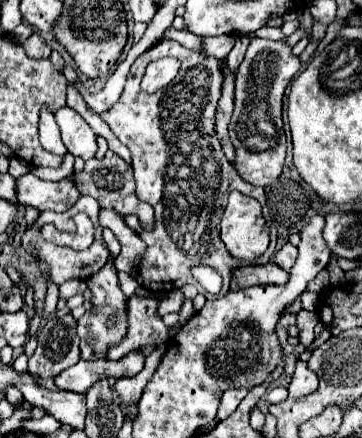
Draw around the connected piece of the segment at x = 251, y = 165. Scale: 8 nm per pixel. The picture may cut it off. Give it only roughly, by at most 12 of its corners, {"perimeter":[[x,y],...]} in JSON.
{"perimeter":[[253,38],[235,78],[229,136],[245,182],[273,184],[301,58]]}

